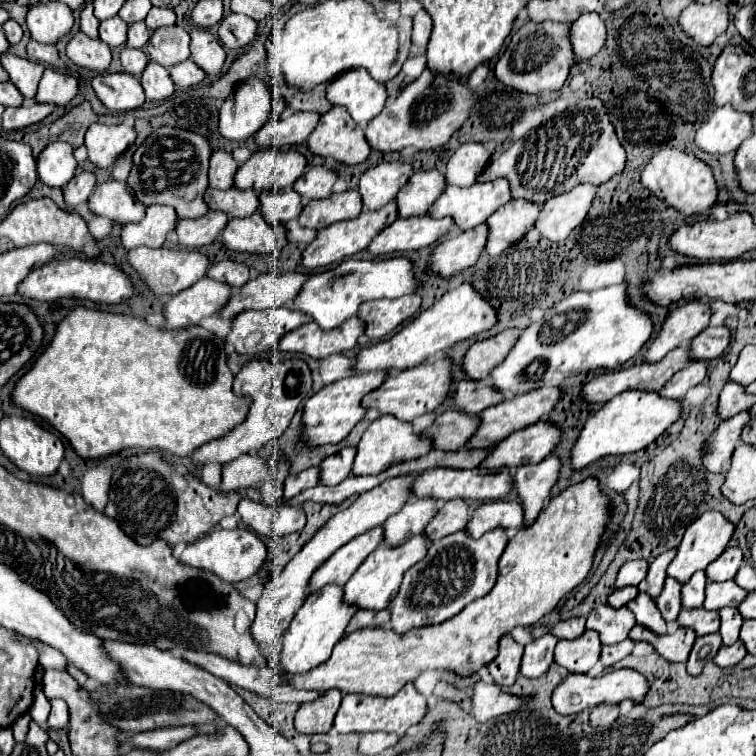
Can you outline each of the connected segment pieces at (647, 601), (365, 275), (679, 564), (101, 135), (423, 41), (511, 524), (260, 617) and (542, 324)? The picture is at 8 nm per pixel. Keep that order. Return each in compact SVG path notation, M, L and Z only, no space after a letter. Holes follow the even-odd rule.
M640 592L636 596L636 600L632 600L630 604L626 604L628 610L636 616L636 622L648 630L652 630L654 634L666 634L666 622L660 616L660 610L656 608L656 602L646 594Z
M396 256L396 258L382 258L382 260L344 260L336 268L316 272L304 282L304 288L296 294L290 310L304 312L312 316L312 320L322 330L332 330L340 326L344 320L352 318L362 302L378 300L378 298L398 298L404 294L412 294L418 288L418 282L414 278L414 266L408 258Z
M708 510L704 512L696 522L692 522L686 532L684 532L684 538L678 546L678 554L676 558L670 562L666 574L676 578L678 582L688 582L690 576L696 572L696 570L706 570L708 564L712 564L712 560L716 560L716 556L720 556L728 544L728 540L732 538L732 532L734 532L734 524L730 524L720 512L714 512L714 510Z
M90 124L84 146L88 148L88 160L98 168L110 168L116 158L134 144L136 132L134 128L120 124L120 126L106 126L106 124Z
M420 10L414 16L414 26L412 26L412 44L418 48L426 48L428 40L432 34L432 18L426 10Z
M516 500L486 502L472 512L464 532L468 532L468 536L472 538L480 538L484 532L492 528L504 528L504 530L520 528L522 518L524 518L522 506Z
M412 474L396 476L396 478L390 478L390 480L384 480L376 488L360 494L360 498L350 508L338 512L324 528L320 528L320 532L316 532L316 536L300 550L300 554L296 554L288 562L288 566L280 572L278 578L268 580L264 584L264 592L262 592L260 600L256 602L256 618L254 618L252 626L250 626L252 638L262 648L280 642L280 638L284 636L284 632L288 628L288 622L292 620L292 616L296 614L296 610L304 604L304 592L308 588L308 580L314 574L314 570L322 562L326 562L330 558L330 554L334 554L340 546L344 546L346 542L350 542L354 536L360 536L364 532L372 530L374 526L384 524L388 520L388 516L396 514L406 504L406 500L410 498L410 486L412 486L412 482L414 482Z
M626 284L606 286L594 292L576 292L564 298L554 308L546 310L544 318L524 328L512 346L512 352L492 372L492 386L498 392L514 398L528 390L542 388L546 384L558 386L560 378L568 374L588 374L594 370L612 372L626 360L636 356L652 334L650 316L632 308L626 300ZM532 364L540 364L540 372L534 380L524 378L524 370Z

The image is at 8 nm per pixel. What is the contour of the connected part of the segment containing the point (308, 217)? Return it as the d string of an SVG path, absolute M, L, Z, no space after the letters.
M348 190L342 194L332 194L322 200L306 202L298 222L304 228L322 230L334 222L352 220L362 212L362 200L356 190Z

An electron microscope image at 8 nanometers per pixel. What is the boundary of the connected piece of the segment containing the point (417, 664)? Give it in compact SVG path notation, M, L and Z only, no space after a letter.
M594 478L584 480L582 484L570 486L560 496L552 498L548 508L540 512L536 522L528 528L522 528L506 546L502 558L500 558L500 576L496 580L496 588L488 596L482 596L480 600L474 600L460 612L460 616L454 616L452 620L446 620L444 624L436 626L424 626L414 628L406 634L396 634L394 630L384 628L362 628L352 632L350 636L342 638L330 656L328 662L320 664L312 672L304 674L288 674L290 682L296 688L306 690L318 690L326 692L330 688L338 688L342 694L358 692L358 694L374 694L374 696L394 696L406 682L414 682L420 672L424 670L436 670L442 668L446 672L454 672L458 676L470 676L484 668L488 662L496 658L498 652L498 640L508 634L514 626L532 626L542 616L552 612L560 598L564 598L570 590L574 590L590 572L592 558L598 548L600 536L604 532L604 526L608 524L608 496L600 492L598 482Z

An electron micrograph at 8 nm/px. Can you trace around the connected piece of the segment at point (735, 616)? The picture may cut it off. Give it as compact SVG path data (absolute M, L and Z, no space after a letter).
M722 608L720 612L720 636L722 636L722 644L724 646L732 646L738 640L738 632L742 626L742 616L738 614L736 608Z

